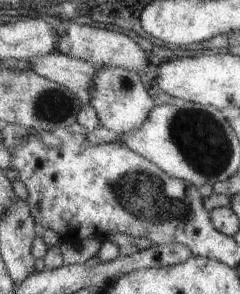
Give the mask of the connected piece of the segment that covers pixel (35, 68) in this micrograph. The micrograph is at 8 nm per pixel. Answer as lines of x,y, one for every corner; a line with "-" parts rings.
57,51
45,56
35,56
27,62
30,64
30,71
74,92
81,105
89,105
89,86
95,74
91,64

